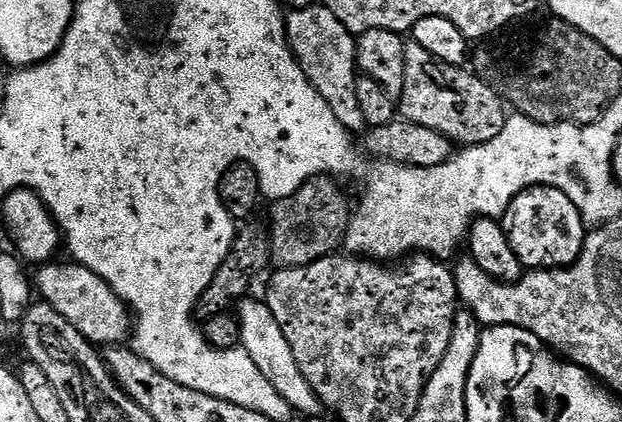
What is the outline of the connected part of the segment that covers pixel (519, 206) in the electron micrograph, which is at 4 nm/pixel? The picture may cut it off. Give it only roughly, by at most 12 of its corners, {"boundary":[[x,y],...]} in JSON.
{"boundary":[[520,191],[500,218],[523,270],[564,269],[588,226],[564,191]]}

